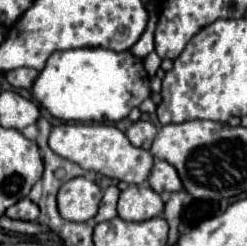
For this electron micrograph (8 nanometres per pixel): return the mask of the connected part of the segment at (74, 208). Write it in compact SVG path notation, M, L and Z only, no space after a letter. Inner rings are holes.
M76 177L60 187L58 211L64 219L74 223L90 221L98 211L100 199L102 191L94 181L88 181L86 177Z

